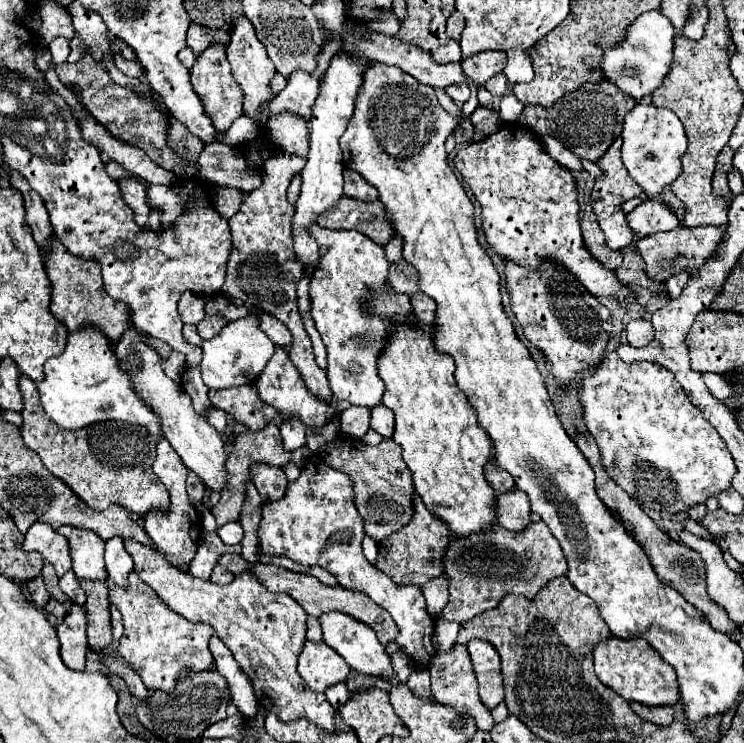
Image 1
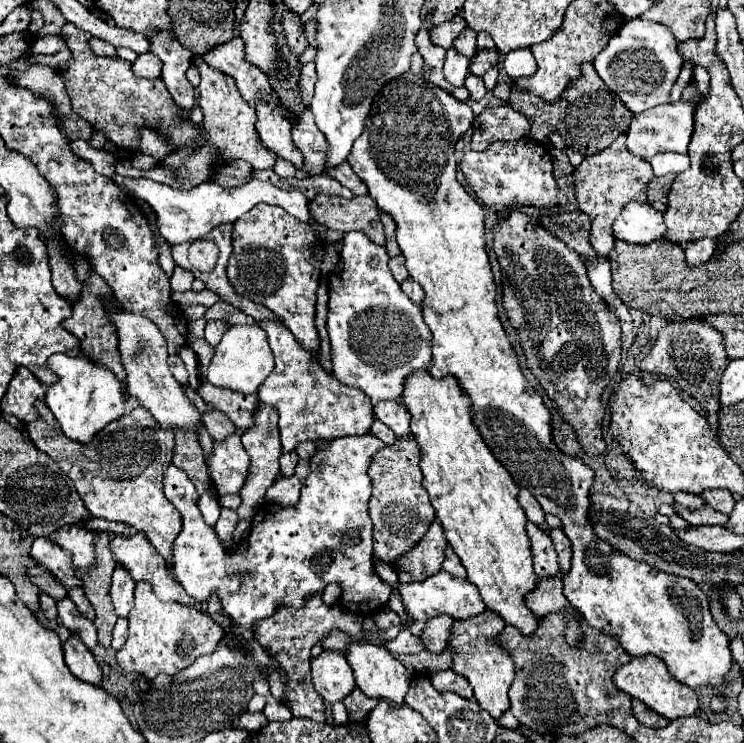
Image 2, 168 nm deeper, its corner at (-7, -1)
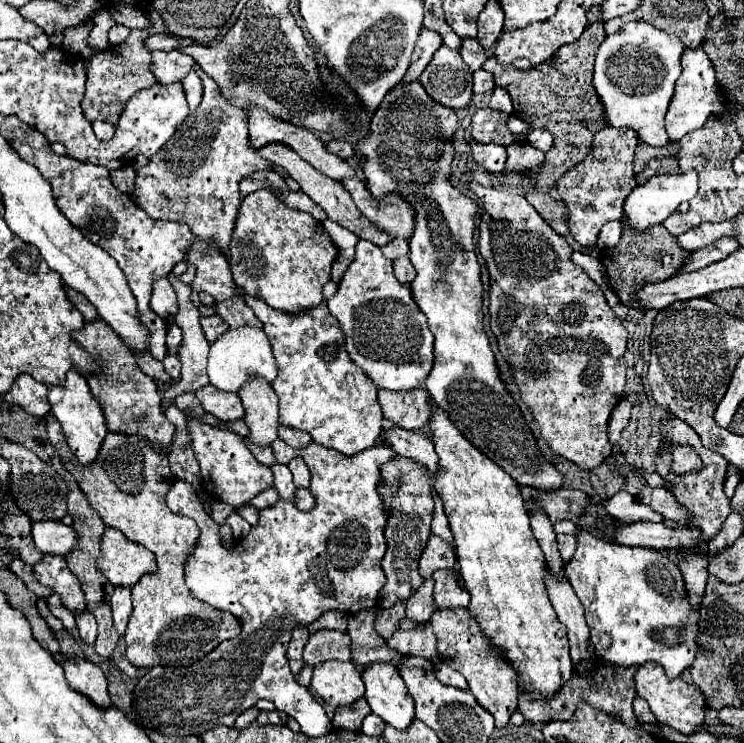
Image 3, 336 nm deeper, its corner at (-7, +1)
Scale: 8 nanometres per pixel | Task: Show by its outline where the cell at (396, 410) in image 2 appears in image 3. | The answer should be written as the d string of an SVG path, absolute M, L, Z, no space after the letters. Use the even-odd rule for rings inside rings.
M380 389L378 403L382 407L384 419L404 429L424 427L434 411L432 397L426 389L412 389L412 391Z

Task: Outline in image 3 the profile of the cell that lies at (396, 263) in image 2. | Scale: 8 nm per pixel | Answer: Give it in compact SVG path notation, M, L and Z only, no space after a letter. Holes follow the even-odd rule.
M394 239L394 241L390 241L388 245L382 247L382 253L392 261L400 255L408 255L408 241L406 239Z

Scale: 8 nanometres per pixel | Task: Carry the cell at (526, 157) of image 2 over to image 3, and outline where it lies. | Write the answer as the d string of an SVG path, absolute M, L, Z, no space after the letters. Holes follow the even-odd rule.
M516 141L506 149L508 149L506 171L536 171L544 161L544 153L534 149L526 141Z

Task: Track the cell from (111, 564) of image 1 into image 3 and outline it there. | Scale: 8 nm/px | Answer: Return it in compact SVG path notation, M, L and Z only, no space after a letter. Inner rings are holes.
M116 587L114 595L110 599L110 609L112 609L112 619L114 619L114 627L120 633L120 637L124 637L126 625L128 625L128 617L132 613L132 603L130 603L130 589L126 587Z

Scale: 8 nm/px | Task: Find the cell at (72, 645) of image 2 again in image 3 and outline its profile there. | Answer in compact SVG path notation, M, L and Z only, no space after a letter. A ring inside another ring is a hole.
M66 659L64 673L66 673L68 685L74 691L86 695L100 709L110 707L110 697L106 691L106 677L98 665L86 659Z

